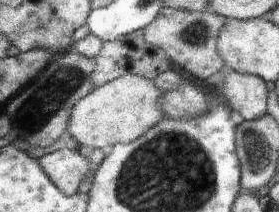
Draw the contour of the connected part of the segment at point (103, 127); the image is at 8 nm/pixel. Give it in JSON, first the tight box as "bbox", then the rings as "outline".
{"bbox":[66,74,166,151],"outline":[[[125,74],[121,78],[115,78],[113,82],[106,83],[105,86],[96,87],[85,95],[83,99],[73,106],[70,117],[70,124],[66,135],[69,135],[76,142],[77,146],[89,145],[89,147],[99,147],[104,151],[109,151],[115,144],[131,143],[145,135],[151,127],[155,127],[166,118],[166,113],[162,108],[163,93],[161,88],[155,87],[152,80],[143,76]]]}

